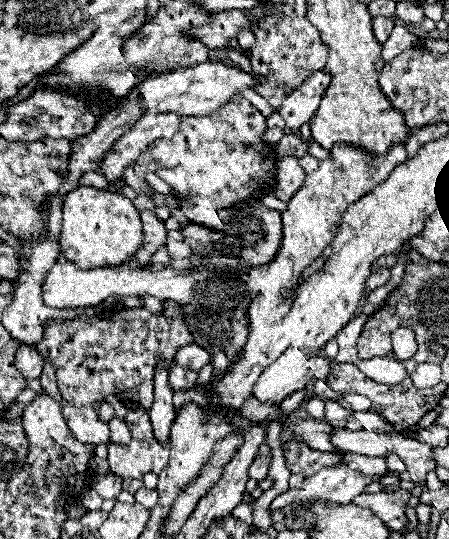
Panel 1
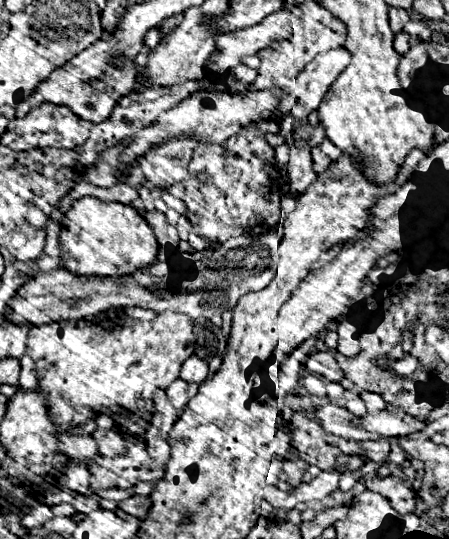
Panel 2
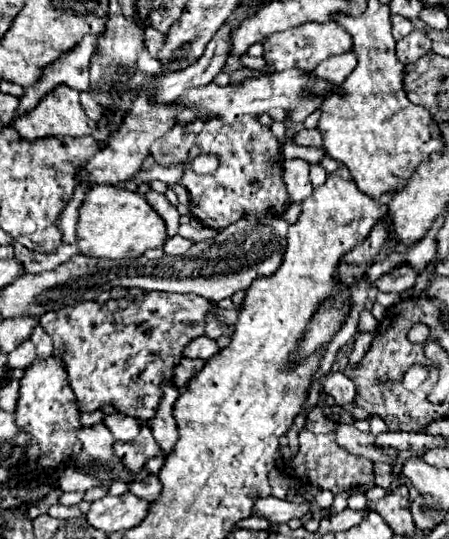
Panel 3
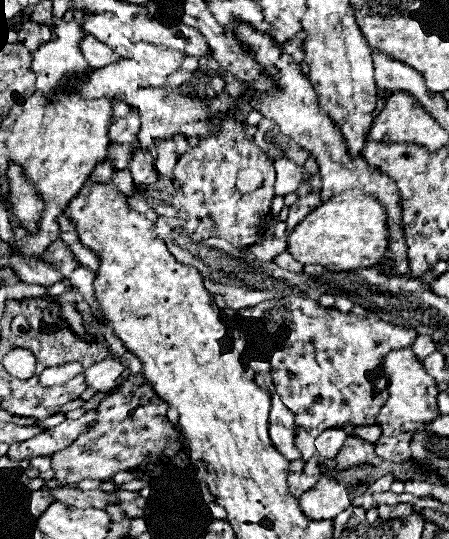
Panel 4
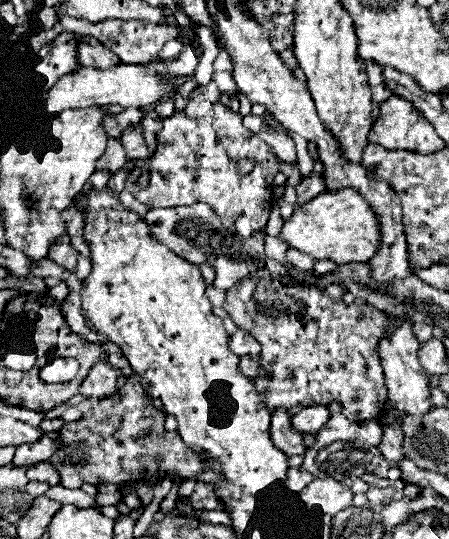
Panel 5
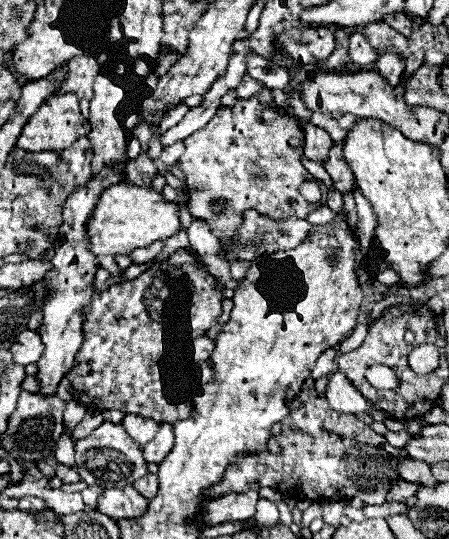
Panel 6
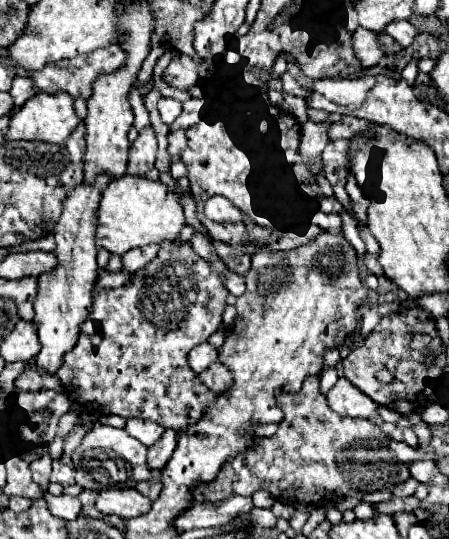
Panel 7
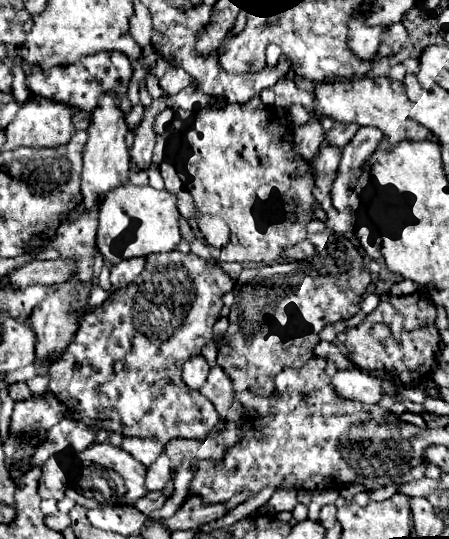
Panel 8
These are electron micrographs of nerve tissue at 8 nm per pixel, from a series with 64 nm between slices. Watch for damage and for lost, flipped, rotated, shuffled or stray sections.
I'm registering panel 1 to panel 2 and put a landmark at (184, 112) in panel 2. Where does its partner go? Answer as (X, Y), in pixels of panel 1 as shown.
(187, 77)

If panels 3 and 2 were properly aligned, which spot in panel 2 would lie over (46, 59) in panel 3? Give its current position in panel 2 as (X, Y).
(35, 80)

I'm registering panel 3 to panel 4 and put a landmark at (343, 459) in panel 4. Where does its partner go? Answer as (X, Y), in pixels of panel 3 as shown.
(114, 446)

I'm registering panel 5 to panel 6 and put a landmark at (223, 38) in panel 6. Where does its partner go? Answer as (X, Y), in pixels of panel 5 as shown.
(233, 44)

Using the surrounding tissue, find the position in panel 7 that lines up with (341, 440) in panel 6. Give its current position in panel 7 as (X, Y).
(340, 439)

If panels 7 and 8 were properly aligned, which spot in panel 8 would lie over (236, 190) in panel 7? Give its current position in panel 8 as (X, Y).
(224, 207)

